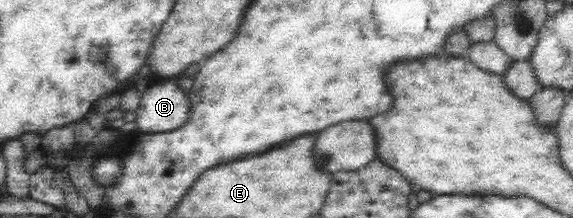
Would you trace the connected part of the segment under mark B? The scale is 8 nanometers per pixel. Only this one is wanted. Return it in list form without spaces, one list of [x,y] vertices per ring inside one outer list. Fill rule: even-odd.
[[[176,80],[147,87],[136,110],[136,130],[154,135],[178,128],[188,119],[188,101],[188,92]]]

